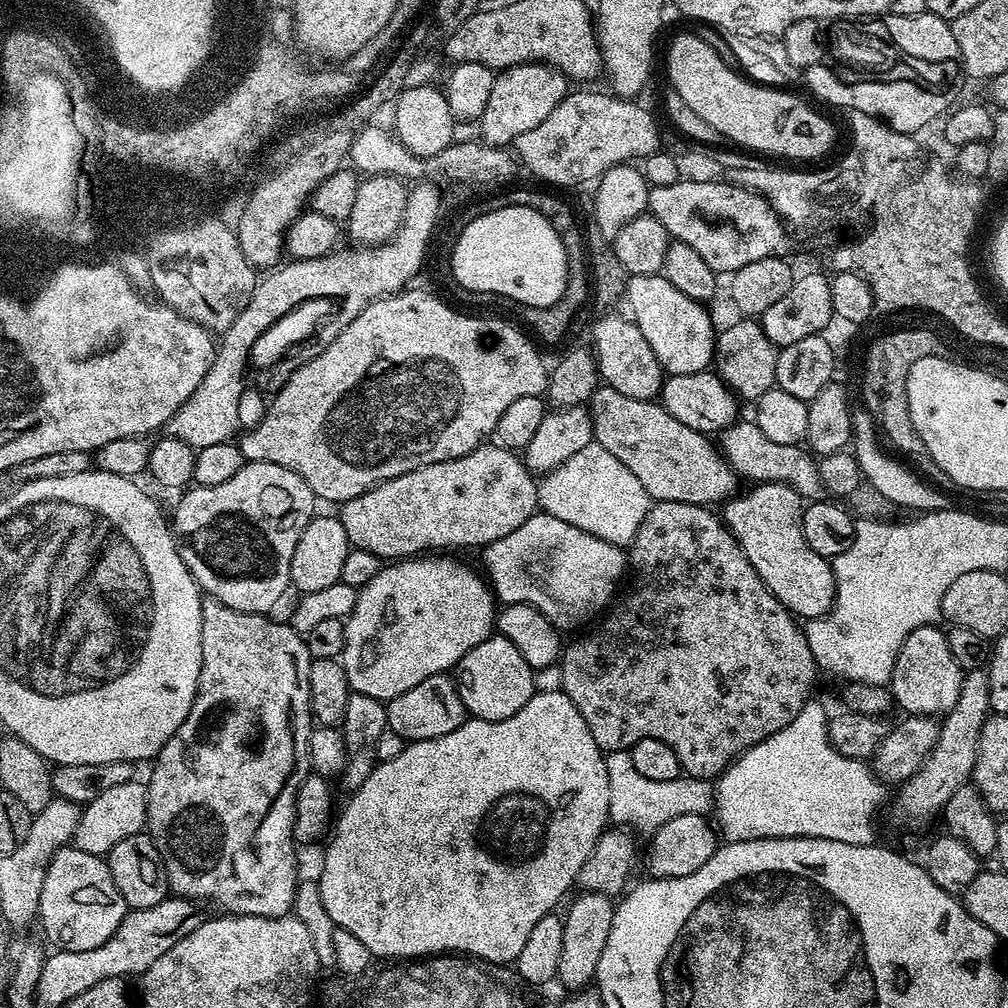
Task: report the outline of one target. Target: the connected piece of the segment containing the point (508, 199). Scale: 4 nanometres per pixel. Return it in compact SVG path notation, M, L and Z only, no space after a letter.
M515 188L501 191L504 192L501 196L488 196L485 200L480 200L477 204L470 205L466 216L468 220L473 220L482 214L493 212L506 206L526 206L530 210L542 214L542 218L546 218L546 222L550 222L550 226L554 226L554 230L566 250L566 258L568 259L566 290L562 294L562 298L558 298L558 302L554 302L554 306L546 306L545 308L521 307L519 309L521 320L519 320L519 323L521 325L529 324L536 331L536 336L542 343L556 344L567 334L568 327L572 324L572 319L579 314L580 307L587 302L588 296L590 300L590 264L586 259L586 236L582 228L576 225L576 216L572 213L572 208L566 201L559 200L558 197L551 196L548 192L535 192L532 188Z

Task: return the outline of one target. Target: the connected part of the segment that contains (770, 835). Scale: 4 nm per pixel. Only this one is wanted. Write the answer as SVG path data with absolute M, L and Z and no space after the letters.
M804 704L790 726L782 726L770 738L750 746L720 773L714 784L714 813L719 835L725 841L826 838L834 842L870 844L877 839L872 819L884 804L886 785L865 761L848 758L834 750L828 737L829 719L822 705Z

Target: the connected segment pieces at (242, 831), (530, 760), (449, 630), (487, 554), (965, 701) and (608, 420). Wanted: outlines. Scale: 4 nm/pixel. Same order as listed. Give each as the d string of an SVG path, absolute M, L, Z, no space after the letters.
M211 598L205 599L202 603L202 662L200 663L200 673L198 674L198 690L194 702L190 706L190 714L186 714L186 722L182 722L182 726L178 726L178 730L166 742L166 746L162 746L162 750L151 765L152 777L146 780L148 790L148 818L146 821L147 835L151 836L154 846L158 850L158 854L164 863L166 870L166 878L168 879L168 887L175 895L185 897L197 902L205 902L209 900L212 904L217 904L220 910L233 916L286 916L293 911L292 903L296 900L296 851L298 845L292 834L294 826L294 810L296 809L296 795L302 786L302 782L310 775L310 765L308 762L308 743L310 742L310 734L314 727L314 717L312 707L310 706L310 666L312 665L312 655L308 649L308 641L301 633L293 630L291 623L284 622L279 624L273 617L268 614L258 612L243 612L242 610L230 610L230 606L226 606L222 602Z
M562 690L533 692L530 702L526 702L518 714L505 720L468 718L458 730L442 734L442 738L405 743L398 758L377 763L370 778L349 795L352 797L348 805L341 812L339 809L335 817L334 831L327 841L324 865L320 868L320 904L325 914L336 928L350 930L350 934L361 940L362 946L369 948L376 958L431 958L437 954L469 952L472 955L469 957L480 962L489 960L492 964L511 965L518 954L522 954L530 930L534 930L542 918L553 915L557 911L556 903L574 888L586 858L590 858L601 834L609 827L610 782L606 778L604 758L605 753L601 752L598 742L594 742L594 734L590 734L590 726L586 726L586 718L582 718L578 706L574 706Z
M352 548L346 554L346 566L342 566L342 574L340 575L341 581L359 590L356 594L354 610L344 620L346 642L344 643L342 663L346 670L346 678L348 679L348 686L351 691L357 692L358 694L370 694L370 698L378 698L385 702L393 700L394 698L398 698L398 694L406 694L406 690L410 690L410 686L418 686L418 682L426 682L426 678L438 676L455 669L456 663L470 650L474 650L474 646L478 646L478 642L482 642L487 636L493 635L498 603L496 604L495 598L492 597L491 590L484 585L483 578L480 577L470 565L459 564L458 561L451 560L448 556L451 555L421 554L415 558L403 558L395 562L385 563L383 565L385 568L380 572L382 560L374 554L370 554L370 550Z
M543 510L526 518L518 530L510 530L506 538L485 544L482 555L484 572L501 605L534 606L534 610L546 614L549 622L561 630L580 628L587 620L595 621L613 603L617 595L616 583L623 578L624 568L626 572L626 552L621 545L594 538L594 534L586 534L586 530L578 530L578 526L570 526L570 522L562 522L562 518L554 518Z
M984 668L964 673L962 694L954 702L952 711L943 717L940 734L934 750L924 759L924 764L914 775L899 785L896 801L892 804L892 816L909 824L912 828L924 828L932 819L941 815L943 806L950 802L954 790L969 783L972 761L976 758L976 741L980 739L980 728L988 721L992 712L988 674Z
M601 386L592 395L590 411L595 443L610 450L610 454L642 482L649 501L716 506L737 495L738 477L720 455L719 447L713 441L711 444L705 433L682 426L682 422L656 400L626 398L626 394L618 394L618 390Z

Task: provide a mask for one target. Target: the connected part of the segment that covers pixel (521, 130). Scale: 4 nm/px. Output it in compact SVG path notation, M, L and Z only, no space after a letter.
M519 64L513 68L505 68L496 76L494 86L490 86L490 102L486 102L486 110L480 116L478 127L480 132L492 146L508 146L515 141L518 134L526 134L526 130L534 130L558 102L570 91L570 81L556 68L548 64Z

